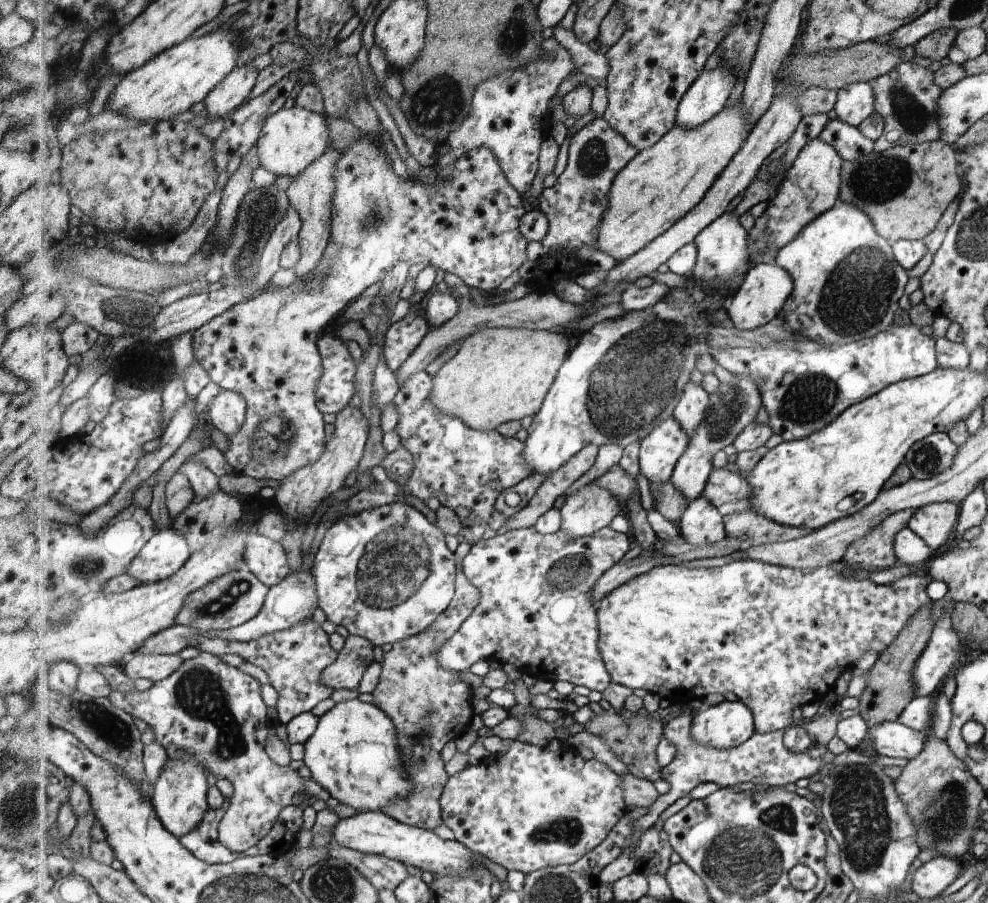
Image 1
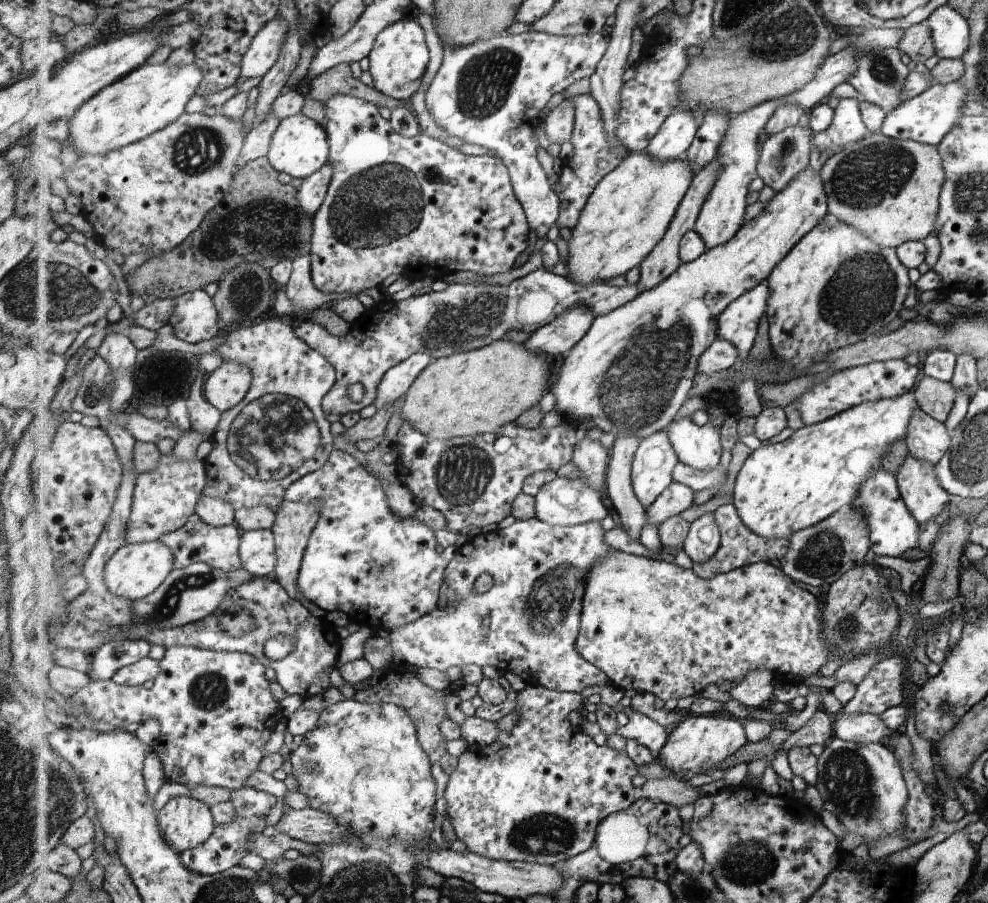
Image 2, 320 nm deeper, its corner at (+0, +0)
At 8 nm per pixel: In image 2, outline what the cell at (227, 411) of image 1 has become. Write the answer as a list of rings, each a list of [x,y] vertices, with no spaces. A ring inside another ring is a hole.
[[[225,361],[218,369],[208,374],[204,386],[206,399],[217,410],[236,411],[248,395],[253,382],[252,370],[237,361]]]

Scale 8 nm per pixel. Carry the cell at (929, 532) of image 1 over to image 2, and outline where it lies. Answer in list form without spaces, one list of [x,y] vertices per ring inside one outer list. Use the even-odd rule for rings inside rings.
[[[905,456],[895,474],[900,497],[920,524],[927,524],[945,510],[947,492],[940,485],[933,465]]]

